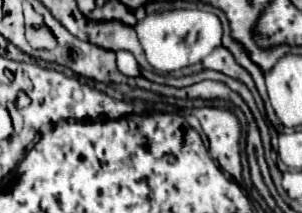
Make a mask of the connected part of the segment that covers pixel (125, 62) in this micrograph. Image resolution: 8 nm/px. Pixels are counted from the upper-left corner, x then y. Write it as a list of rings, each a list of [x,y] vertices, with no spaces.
[[[127,50],[117,52],[117,66],[125,76],[139,76],[139,64]]]

